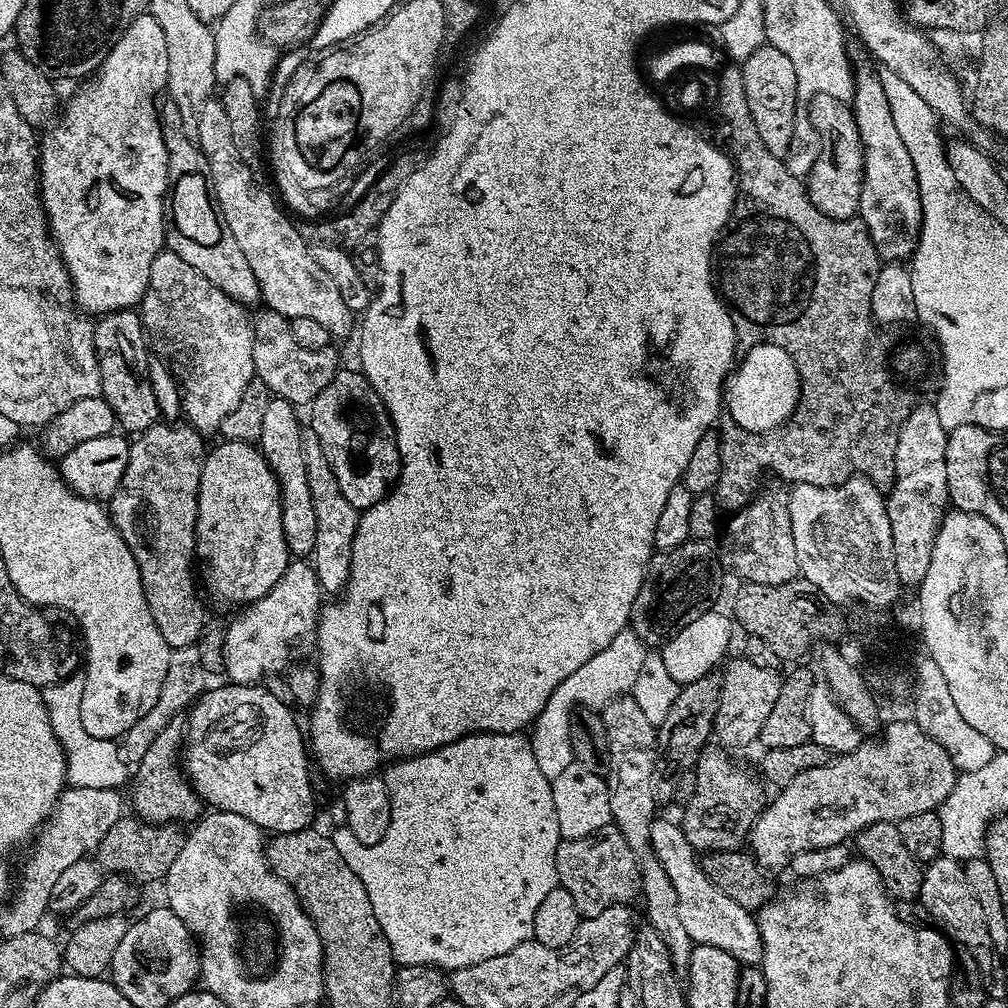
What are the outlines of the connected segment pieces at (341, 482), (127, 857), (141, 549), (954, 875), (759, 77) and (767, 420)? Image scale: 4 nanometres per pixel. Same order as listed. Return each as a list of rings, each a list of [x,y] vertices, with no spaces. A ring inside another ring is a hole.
[[[359,370],[353,372],[337,371],[336,376],[322,390],[322,394],[314,397],[310,405],[312,411],[312,424],[310,430],[318,434],[321,443],[322,454],[326,456],[326,462],[333,471],[334,478],[338,480],[338,487],[342,490],[342,496],[358,510],[363,510],[377,504],[383,496],[388,495],[395,485],[400,474],[400,451],[396,449],[396,441],[387,431],[376,425],[376,420],[368,412],[384,412],[382,398],[370,386],[370,382]]]
[[[125,814],[102,838],[94,859],[105,873],[127,876],[133,882],[140,880],[163,881],[174,858],[178,858],[184,845],[185,833],[175,824],[148,824],[145,820]],[[132,819],[132,820],[131,820]]]
[[[158,422],[139,433],[128,445],[126,474],[106,504],[112,525],[138,562],[150,614],[154,614],[154,622],[171,649],[195,644],[206,623],[204,604],[196,593],[198,576],[192,573],[204,440],[187,422]]]
[[[943,854],[937,856],[935,860],[931,860],[924,868],[922,890],[918,900],[923,911],[929,912],[937,920],[935,923],[960,948],[970,950],[970,954],[979,964],[988,966],[992,956],[994,957],[994,949],[990,942],[990,933],[986,931],[986,917],[982,914],[982,905],[978,903],[978,898],[974,898],[970,885],[966,882],[964,865],[961,861]]]
[[[765,42],[750,58],[739,65],[742,74],[742,86],[746,86],[746,106],[750,106],[750,118],[754,118],[754,126],[758,126],[758,135],[766,142],[766,150],[770,154],[787,157],[788,147],[792,144],[792,135],[796,132],[796,92],[798,85],[794,74],[794,65],[790,58]]]
[[[773,343],[753,344],[747,350],[746,356],[741,357],[733,374],[725,379],[722,393],[724,408],[731,416],[729,419],[746,432],[773,432],[792,416],[797,406],[800,397],[800,375],[790,354],[780,346],[774,346]]]

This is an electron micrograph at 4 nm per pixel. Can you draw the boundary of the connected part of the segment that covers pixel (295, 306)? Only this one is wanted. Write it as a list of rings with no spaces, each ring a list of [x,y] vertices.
[[[219,99],[208,100],[200,107],[194,127],[194,140],[208,163],[209,183],[222,222],[234,234],[242,254],[246,255],[250,268],[254,270],[263,303],[289,320],[294,317],[314,318],[314,322],[325,327],[333,339],[348,335],[354,328],[353,313],[344,303],[338,286],[319,266],[299,227],[288,220],[273,196],[254,180],[253,169],[248,167],[247,160],[240,157],[234,146],[230,121]]]

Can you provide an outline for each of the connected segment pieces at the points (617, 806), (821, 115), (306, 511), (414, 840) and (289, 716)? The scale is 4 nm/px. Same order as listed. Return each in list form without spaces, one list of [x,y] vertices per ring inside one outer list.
[[[631,694],[609,699],[602,708],[606,734],[608,735],[608,754],[606,777],[612,821],[617,830],[626,838],[630,850],[640,865],[640,891],[644,908],[648,911],[647,925],[653,928],[666,944],[670,954],[672,969],[677,977],[688,975],[690,954],[694,947],[690,934],[682,927],[682,918],[678,918],[678,898],[674,894],[674,886],[670,886],[670,878],[666,878],[666,870],[656,861],[652,853],[650,830],[653,820],[657,819],[658,801],[652,795],[654,790],[654,774],[656,773],[656,737],[657,725],[651,724],[642,714],[641,707]]]
[[[815,94],[808,104],[808,120],[820,139],[816,161],[806,175],[806,187],[810,202],[835,220],[851,220],[860,211],[862,186],[864,185],[864,151],[858,134],[858,122],[854,122],[851,103],[830,98],[830,94]]]
[[[269,399],[266,410],[262,410],[262,434],[258,447],[270,470],[280,483],[280,505],[282,506],[282,530],[286,534],[286,546],[296,558],[311,557],[314,540],[317,537],[317,519],[314,516],[313,501],[306,483],[305,462],[301,457],[302,425],[296,417],[297,405],[289,400]]]
[[[473,732],[461,740],[450,742],[422,756],[409,756],[406,760],[389,763],[383,769],[382,779],[390,794],[390,826],[386,826],[386,834],[377,844],[363,844],[354,838],[354,834],[346,826],[331,829],[334,850],[342,854],[342,862],[358,874],[362,886],[366,886],[366,895],[370,898],[370,906],[374,906],[374,918],[378,918],[378,926],[382,926],[382,934],[386,934],[386,942],[390,942],[392,957],[397,965],[430,964],[441,970],[455,970],[474,966],[478,962],[486,962],[486,958],[498,958],[514,946],[525,944],[533,939],[534,914],[538,914],[538,906],[558,886],[556,878],[556,851],[561,842],[558,816],[555,813],[554,795],[551,794],[552,781],[546,778],[537,767],[537,761],[531,750],[529,737],[515,732]]]
[[[224,682],[221,688],[209,687],[204,695],[192,705],[186,716],[186,735],[182,749],[182,767],[188,783],[204,801],[209,809],[230,814],[242,814],[242,818],[250,818],[265,833],[297,832],[309,827],[316,816],[316,796],[312,793],[312,776],[308,773],[308,760],[310,764],[310,752],[306,747],[306,736],[300,733],[300,724],[296,716],[279,700],[275,691],[269,690],[260,684],[233,684]]]

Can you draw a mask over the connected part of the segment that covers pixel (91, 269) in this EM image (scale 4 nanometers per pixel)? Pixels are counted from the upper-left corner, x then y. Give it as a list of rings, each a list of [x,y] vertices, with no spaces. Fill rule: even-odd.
[[[150,14],[134,18],[134,22],[130,22],[130,26],[121,34],[118,42],[109,50],[107,58],[100,63],[95,73],[87,77],[80,86],[81,88],[69,98],[68,105],[65,108],[63,105],[62,115],[47,129],[49,132],[45,136],[39,137],[38,183],[40,185],[40,201],[44,204],[44,215],[48,217],[48,230],[52,242],[56,246],[56,251],[59,252],[62,262],[66,266],[68,276],[72,279],[72,295],[76,306],[81,312],[99,318],[107,312],[121,312],[124,308],[135,309],[139,305],[149,282],[150,266],[154,266],[154,258],[165,247],[164,213],[166,211],[166,193],[169,191],[168,151],[165,148],[164,128],[160,122],[158,100],[156,104],[156,95],[159,92],[163,93],[168,86],[166,37],[162,34],[162,26],[158,26],[158,22]]]

